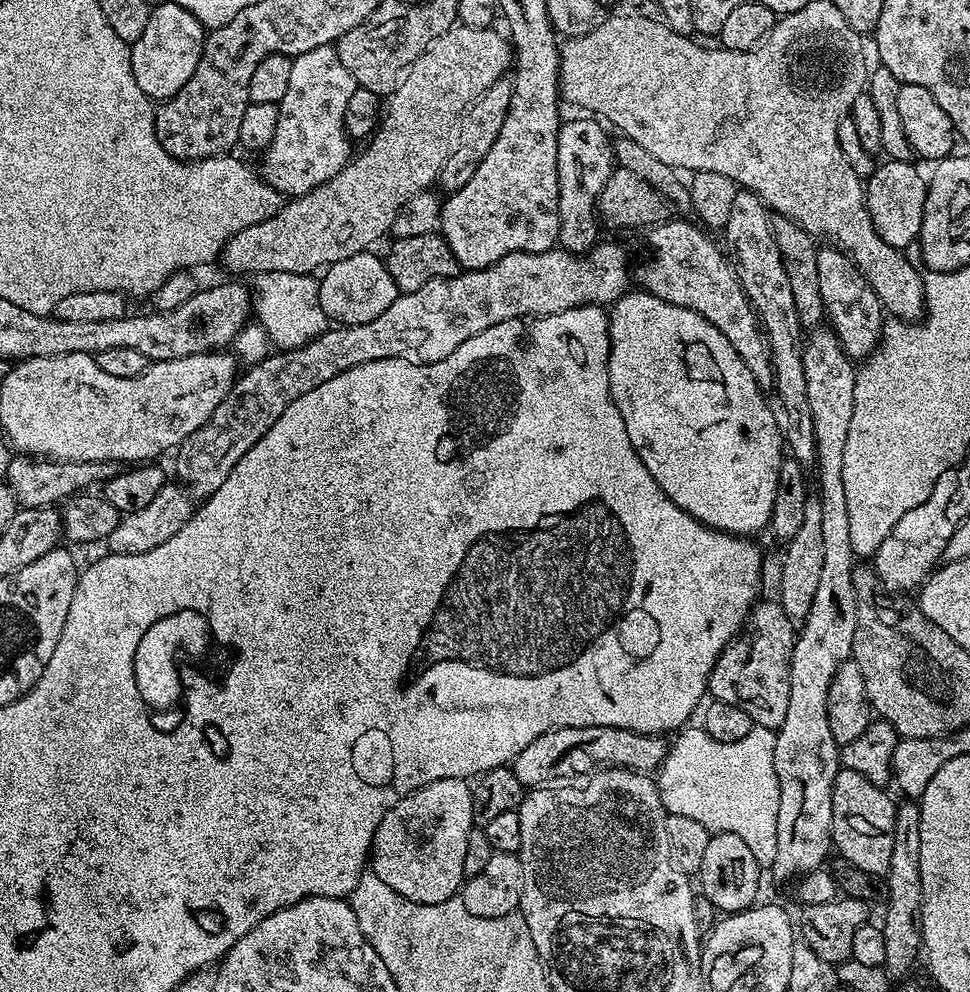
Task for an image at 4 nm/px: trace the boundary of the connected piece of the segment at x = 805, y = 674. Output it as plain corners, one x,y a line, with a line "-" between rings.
821,326
809,335
803,341
802,366
805,367
806,378
806,395
809,398
810,411
813,415
814,422
814,438
816,439
817,458
815,471
820,471
820,489
818,495
822,502
822,575
818,581
818,591
814,594
814,602
810,605
810,614
806,616
799,625
798,635
796,637
796,645
792,651
790,658
790,707
786,709
786,718
782,722
782,726
776,732
776,741
774,742
774,770
778,778
778,854
776,860
770,869
771,875
774,874
780,880
788,880
791,876
800,878
807,872
819,869
824,864
823,860
827,858
828,851
833,851
832,843
832,791
834,790
834,778
840,773
842,761
840,761
841,745
834,742
834,738
830,734
830,718
826,714
826,698
830,690
830,682
834,678
834,674
838,674
838,666
842,666
842,662
852,659
852,643
854,642
854,630
856,629
856,591
854,590
854,582
852,581
852,569
854,567
854,553
852,551
852,543
850,542
850,514
846,510
846,488
842,482
842,458
846,450
846,434
850,434
850,418
854,418
854,390
856,389
857,369
853,366
850,358
844,352
840,340
836,337
835,332
827,327

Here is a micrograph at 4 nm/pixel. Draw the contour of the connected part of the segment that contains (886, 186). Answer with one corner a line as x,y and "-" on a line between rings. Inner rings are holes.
885,159
866,180
866,203
870,222
878,230
878,238
901,250
915,245
920,238
922,218
926,210
928,185
926,176
915,168
915,163

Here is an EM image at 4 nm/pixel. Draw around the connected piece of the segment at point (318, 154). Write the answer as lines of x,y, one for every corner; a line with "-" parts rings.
333,45
318,46
293,59
290,87
286,89
286,98
282,98
278,105
278,130
274,130
274,142
270,142
270,146
262,153
264,165
259,165
258,168
262,180
265,180
274,191
281,192
284,198
304,196
310,190
322,186
322,182
334,178
334,174
338,174
348,165
350,137
344,129
344,119
346,102
350,102
350,94
354,94
357,87
356,80
350,74
350,70
342,66

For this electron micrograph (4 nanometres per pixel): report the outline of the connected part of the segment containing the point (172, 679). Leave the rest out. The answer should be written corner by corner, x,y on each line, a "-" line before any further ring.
180,610
154,622
139,639
134,654
134,680
139,696
149,709
166,712
181,701
184,685
182,686
180,682
177,654
182,647
187,646
190,655
200,656
198,638
200,638
200,622
190,622
190,610

